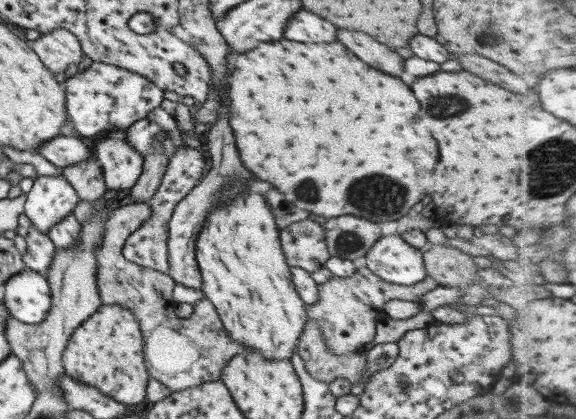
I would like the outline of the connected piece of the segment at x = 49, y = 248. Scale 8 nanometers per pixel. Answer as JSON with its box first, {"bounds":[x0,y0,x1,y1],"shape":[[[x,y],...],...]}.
{"bounds":[17,213,57,276],"shape":[[[21,213],[21,219],[17,224],[28,229],[27,252],[22,255],[26,268],[46,276],[57,248],[48,234],[39,231],[25,213]]]}

